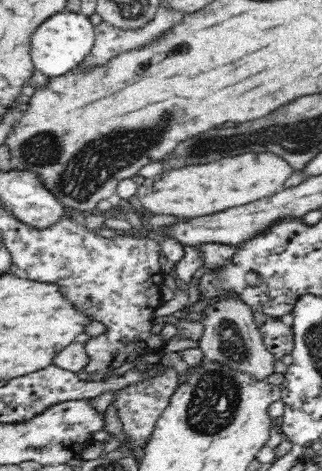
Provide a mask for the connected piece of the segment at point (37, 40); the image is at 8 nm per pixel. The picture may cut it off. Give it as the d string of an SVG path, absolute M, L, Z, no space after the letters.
M60 11L48 17L34 32L31 38L32 60L36 70L46 76L62 76L72 70L78 62L90 54L95 39L95 26L88 15L81 12Z

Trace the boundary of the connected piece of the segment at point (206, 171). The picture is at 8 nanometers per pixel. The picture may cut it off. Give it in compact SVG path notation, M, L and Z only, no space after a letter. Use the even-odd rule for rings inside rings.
M245 152L236 156L227 156L214 162L202 164L202 166L184 166L184 168L176 168L176 170L168 170L168 172L159 173L153 177L146 178L144 184L137 188L138 202L154 212L149 216L155 214L174 214L174 216L208 216L222 212L226 209L231 209L237 206L244 206L260 200L261 198L268 198L276 194L279 190L286 187L288 178L294 174L294 169L286 159L278 156L274 152Z

